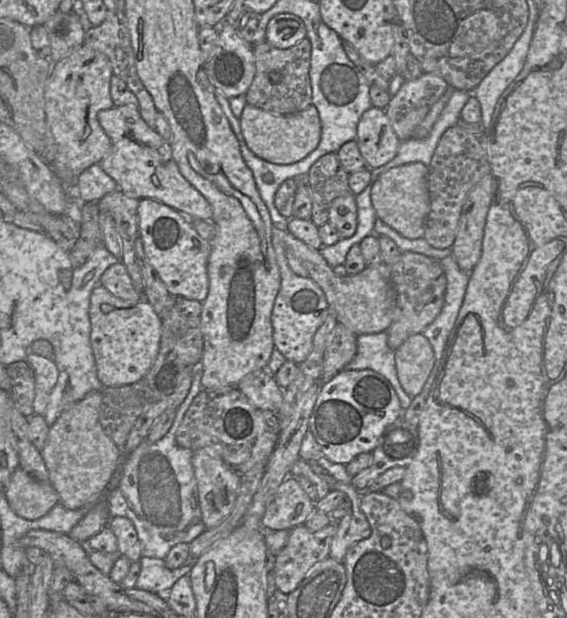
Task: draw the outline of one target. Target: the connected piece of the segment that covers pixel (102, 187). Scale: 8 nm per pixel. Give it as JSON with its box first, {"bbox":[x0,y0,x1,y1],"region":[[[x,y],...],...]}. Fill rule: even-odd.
{"bbox":[69,164,117,204],"region":[[[95,164],[78,176],[76,183],[69,189],[69,197],[81,204],[98,203],[117,189],[117,183],[102,170],[100,164]]]}

